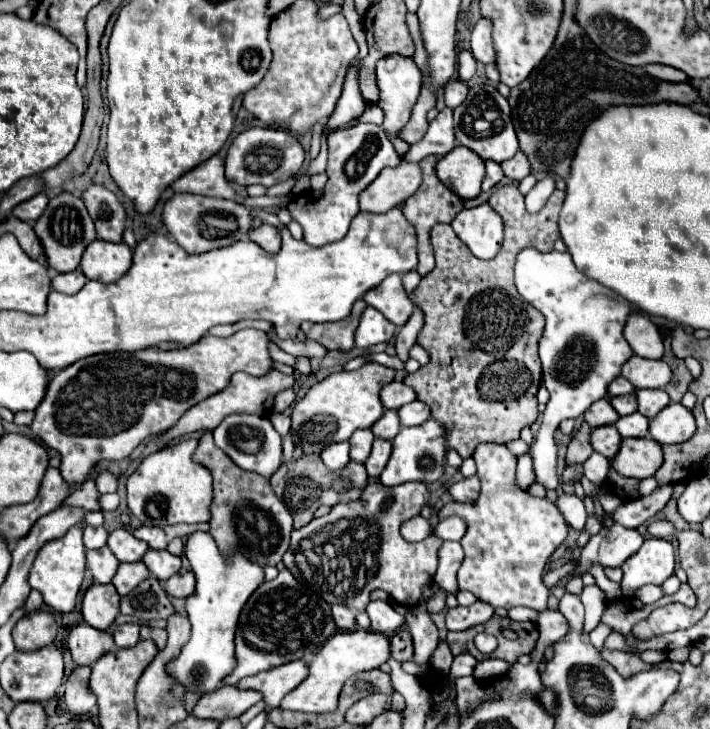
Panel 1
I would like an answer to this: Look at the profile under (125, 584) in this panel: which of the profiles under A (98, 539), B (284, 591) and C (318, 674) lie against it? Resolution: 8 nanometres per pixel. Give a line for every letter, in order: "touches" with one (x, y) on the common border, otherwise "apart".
A: apart
B: apart
C: apart

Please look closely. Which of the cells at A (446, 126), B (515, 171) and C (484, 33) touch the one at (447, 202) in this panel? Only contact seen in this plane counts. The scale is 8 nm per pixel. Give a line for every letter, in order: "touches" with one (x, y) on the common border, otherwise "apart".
A: touches (428, 156)
B: apart
C: apart

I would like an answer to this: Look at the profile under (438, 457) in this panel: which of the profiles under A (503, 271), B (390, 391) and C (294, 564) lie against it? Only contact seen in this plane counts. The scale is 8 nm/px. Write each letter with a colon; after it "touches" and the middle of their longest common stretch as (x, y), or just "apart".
A: touches (444, 428)
B: apart
C: touches (402, 483)

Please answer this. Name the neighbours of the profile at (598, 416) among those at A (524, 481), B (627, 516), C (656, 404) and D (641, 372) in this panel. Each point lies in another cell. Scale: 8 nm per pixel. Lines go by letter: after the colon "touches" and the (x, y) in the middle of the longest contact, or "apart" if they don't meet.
A: apart
B: apart
C: apart
D: apart

